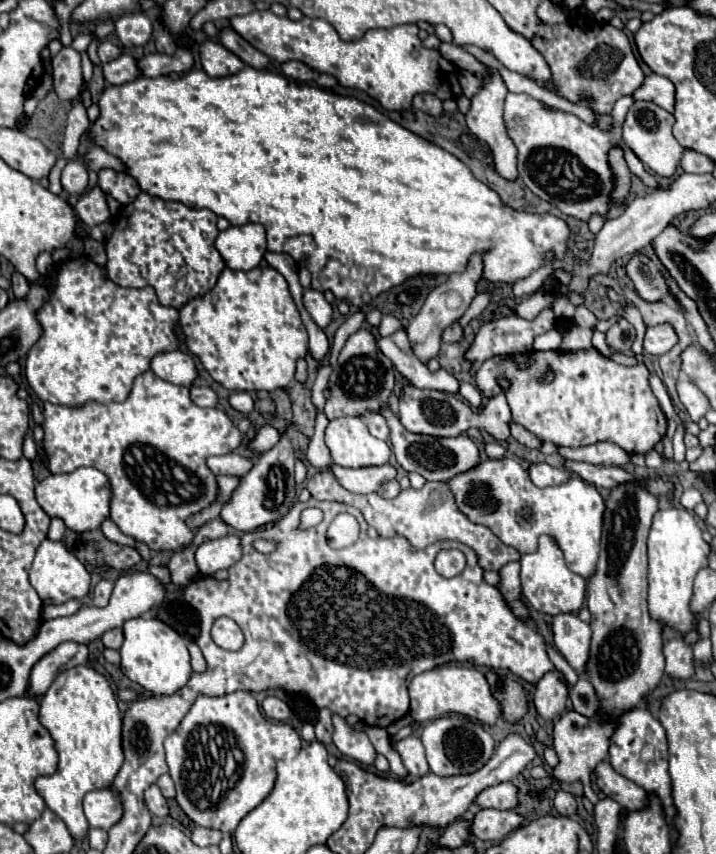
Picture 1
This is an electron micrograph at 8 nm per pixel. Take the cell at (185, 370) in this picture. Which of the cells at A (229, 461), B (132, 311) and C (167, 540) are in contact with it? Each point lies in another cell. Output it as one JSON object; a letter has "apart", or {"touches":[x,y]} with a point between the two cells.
{"A":"apart","B":{"touches":[163,352]},"C":{"touches":[168,380]}}

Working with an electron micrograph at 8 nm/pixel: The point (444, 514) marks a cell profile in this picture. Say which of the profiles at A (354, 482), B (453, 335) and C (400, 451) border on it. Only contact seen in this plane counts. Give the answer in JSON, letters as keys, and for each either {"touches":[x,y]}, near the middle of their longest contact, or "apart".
{"A":{"touches":[346,488]},"B":"apart","C":{"touches":[436,481]}}

